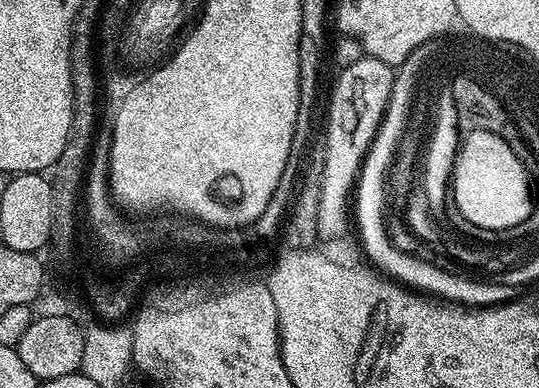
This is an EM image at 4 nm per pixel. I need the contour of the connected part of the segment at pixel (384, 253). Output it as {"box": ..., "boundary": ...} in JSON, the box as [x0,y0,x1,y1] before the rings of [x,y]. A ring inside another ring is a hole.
{"box":[351,122,516,306],"boundary":[[[387,122],[377,127],[375,138],[361,164],[361,173],[357,176],[357,187],[351,197],[351,216],[355,221],[355,236],[357,240],[369,240],[369,248],[363,252],[364,259],[378,272],[394,279],[406,288],[412,288],[433,298],[445,302],[463,304],[466,306],[500,306],[506,302],[516,301],[513,288],[481,288],[481,284],[465,284],[465,280],[453,280],[453,276],[445,276],[445,272],[437,272],[439,268],[429,268],[429,264],[417,264],[417,260],[409,260],[409,256],[401,256],[397,248],[389,248],[389,240],[385,240],[385,228],[381,228],[381,216],[387,211],[387,189],[389,187],[389,172],[393,168],[401,135],[397,130],[387,128]],[[433,276],[445,276],[445,280],[433,280]]]}

